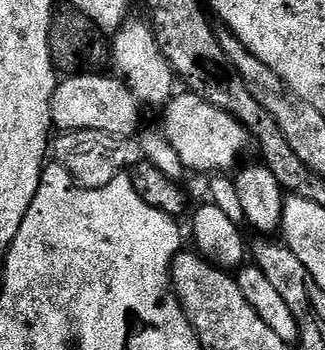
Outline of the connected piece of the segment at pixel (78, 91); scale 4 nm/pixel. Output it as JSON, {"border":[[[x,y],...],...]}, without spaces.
{"border":[[[91,72],[66,76],[59,81],[52,96],[51,123],[59,131],[95,130],[105,134],[116,134],[119,138],[130,138],[137,135],[138,109],[140,103],[130,87],[121,77],[105,78],[105,73]]]}

